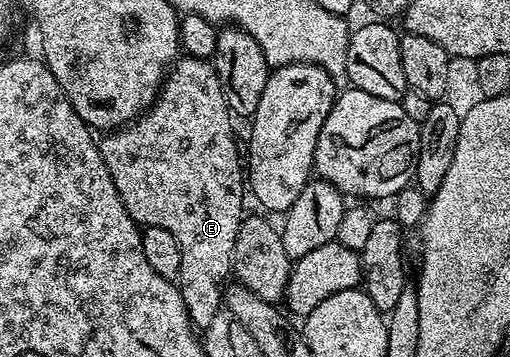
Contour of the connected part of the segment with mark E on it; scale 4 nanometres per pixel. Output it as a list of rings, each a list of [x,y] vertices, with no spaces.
[[[182,55],[169,68],[165,79],[161,81],[159,95],[153,100],[152,107],[144,114],[138,116],[137,119],[130,120],[128,124],[102,135],[105,137],[100,137],[99,140],[101,157],[111,174],[111,182],[115,182],[115,190],[119,190],[119,198],[123,202],[123,206],[130,218],[138,226],[163,226],[163,230],[168,230],[174,236],[175,242],[179,242],[179,250],[181,251],[181,281],[179,284],[181,297],[185,303],[189,320],[193,323],[194,329],[197,330],[211,327],[217,320],[217,311],[222,311],[223,285],[231,276],[235,242],[239,238],[239,226],[243,219],[243,213],[246,211],[244,208],[245,198],[247,199],[247,172],[243,167],[242,153],[241,156],[237,153],[237,140],[233,137],[233,123],[235,123],[235,117],[227,106],[227,98],[223,98],[223,86],[219,82],[217,72],[213,69],[212,63],[208,60],[200,60],[194,56]]]

